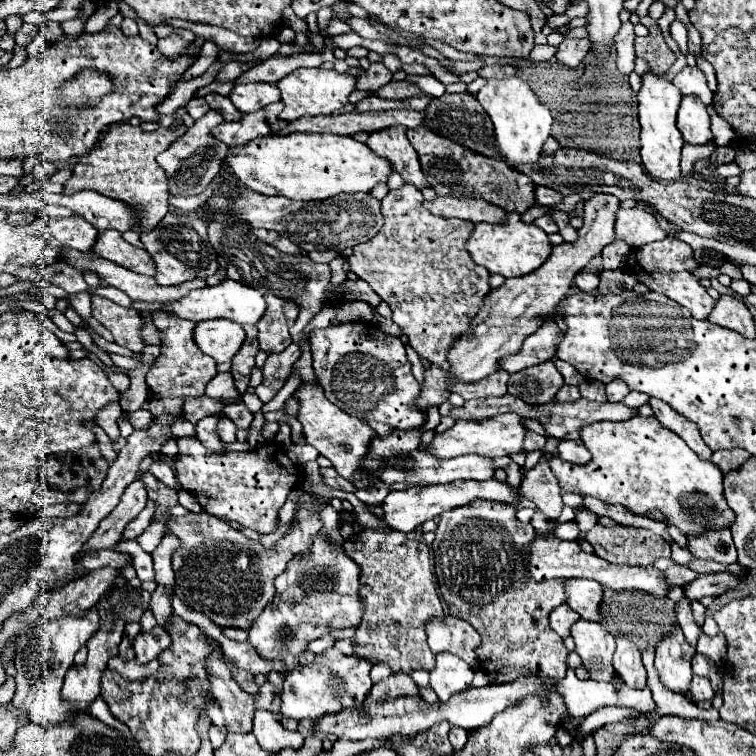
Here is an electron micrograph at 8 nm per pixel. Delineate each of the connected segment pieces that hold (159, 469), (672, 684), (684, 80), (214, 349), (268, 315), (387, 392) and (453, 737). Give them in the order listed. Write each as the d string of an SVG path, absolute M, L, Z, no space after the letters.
M168 462L152 464L152 466L150 466L150 472L152 472L162 484L166 484L166 486L170 486L170 488L176 488L176 486L178 486L178 480L176 480L176 476L174 476L174 470L172 470L172 466L170 466Z
M676 628L676 632L672 632L672 636L664 638L658 646L656 646L656 670L658 670L658 678L660 682L676 692L676 694L684 694L688 692L688 684L692 680L692 668L690 668L690 660L694 656L694 646L690 646L684 636L682 630Z
M684 66L672 80L672 84L676 84L676 88L686 96L686 94L694 94L698 96L706 106L712 104L712 90L706 84L706 76L698 66Z
M224 318L198 322L194 328L194 342L218 364L230 362L232 356L240 350L240 344L244 344L244 340L246 332L242 330L242 326Z
M268 294L266 296L266 312L260 318L258 326L258 342L260 350L266 350L268 354L272 352L282 352L292 344L290 340L290 326L294 326L298 308L296 304L288 300L280 300L278 296Z
M348 322L310 332L310 346L316 380L326 398L352 418L376 420L396 430L420 428L426 422L424 412L416 408L420 384L412 376L400 338L378 330L374 324Z
M452 726L452 730L450 730L450 744L456 750L460 750L464 746L464 740L468 740L466 738L466 730L464 728L458 728L458 726Z

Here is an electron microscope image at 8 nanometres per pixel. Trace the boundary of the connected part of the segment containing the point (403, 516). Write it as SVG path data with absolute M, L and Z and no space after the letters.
M496 478L490 480L458 480L452 484L434 484L434 486L412 486L406 490L392 490L386 500L380 504L382 506L382 520L386 526L390 526L392 530L400 530L404 534L416 530L416 526L424 524L426 520L440 516L440 512L454 508L454 506L462 506L468 504L474 498L488 498L488 500L498 500L498 502L516 502L520 498L518 490L510 490L506 486L506 482L500 482Z

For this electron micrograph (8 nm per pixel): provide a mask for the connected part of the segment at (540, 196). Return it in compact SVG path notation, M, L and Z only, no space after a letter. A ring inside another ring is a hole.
M536 186L536 202L538 204L546 204L546 206L554 206L560 204L566 196L554 188L544 188L544 186Z

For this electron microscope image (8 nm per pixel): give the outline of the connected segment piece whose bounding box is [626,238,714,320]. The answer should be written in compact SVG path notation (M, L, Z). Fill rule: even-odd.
M666 238L662 242L652 242L642 248L630 250L626 268L640 284L646 284L652 292L660 292L672 298L674 302L678 302L680 306L688 308L694 318L698 320L708 318L708 312L712 310L714 300L708 296L706 288L700 284L700 278L694 274L694 270L700 268L700 264L694 260L694 250L682 240Z

